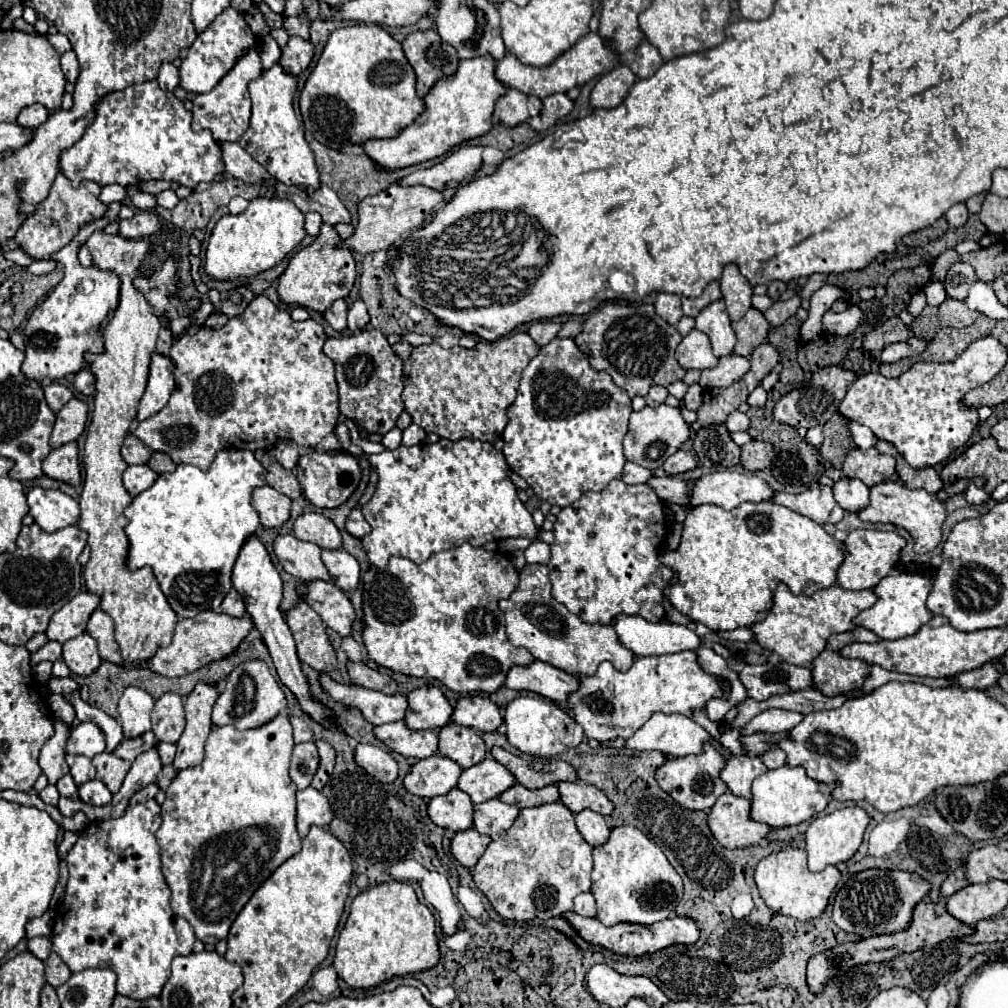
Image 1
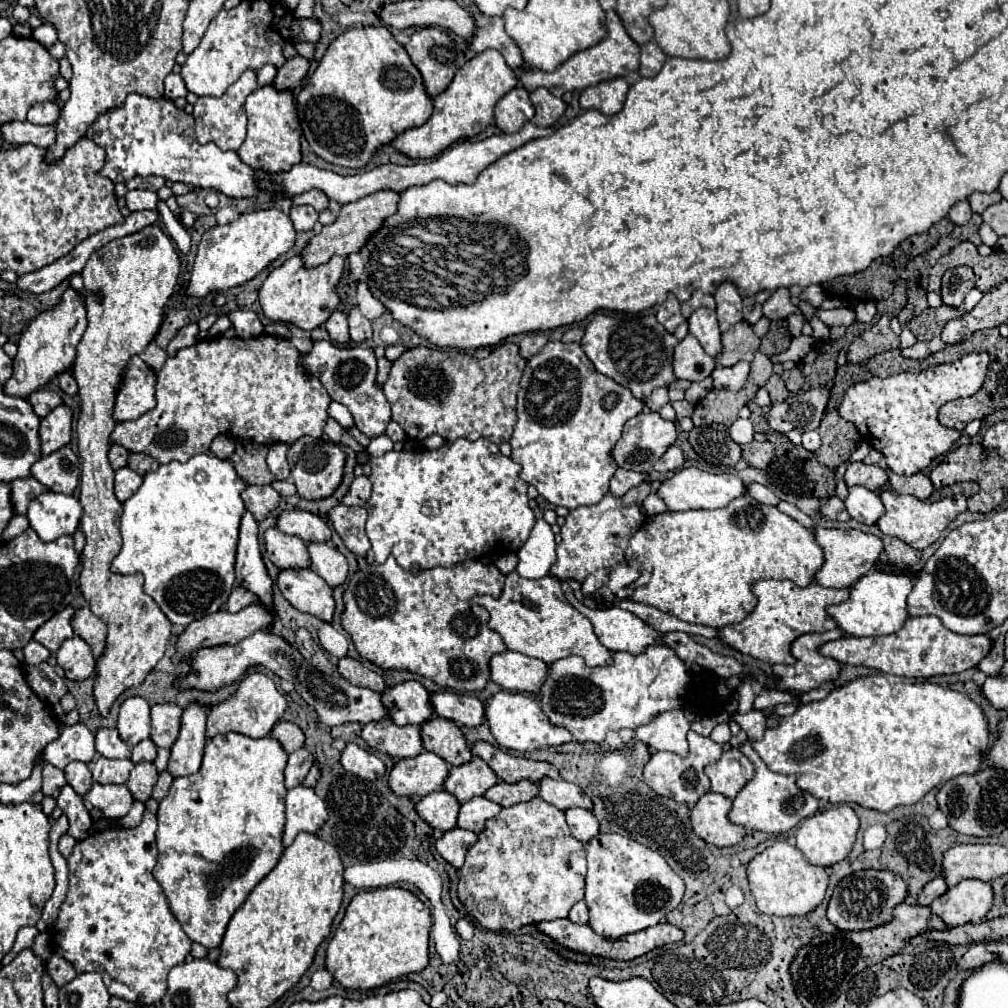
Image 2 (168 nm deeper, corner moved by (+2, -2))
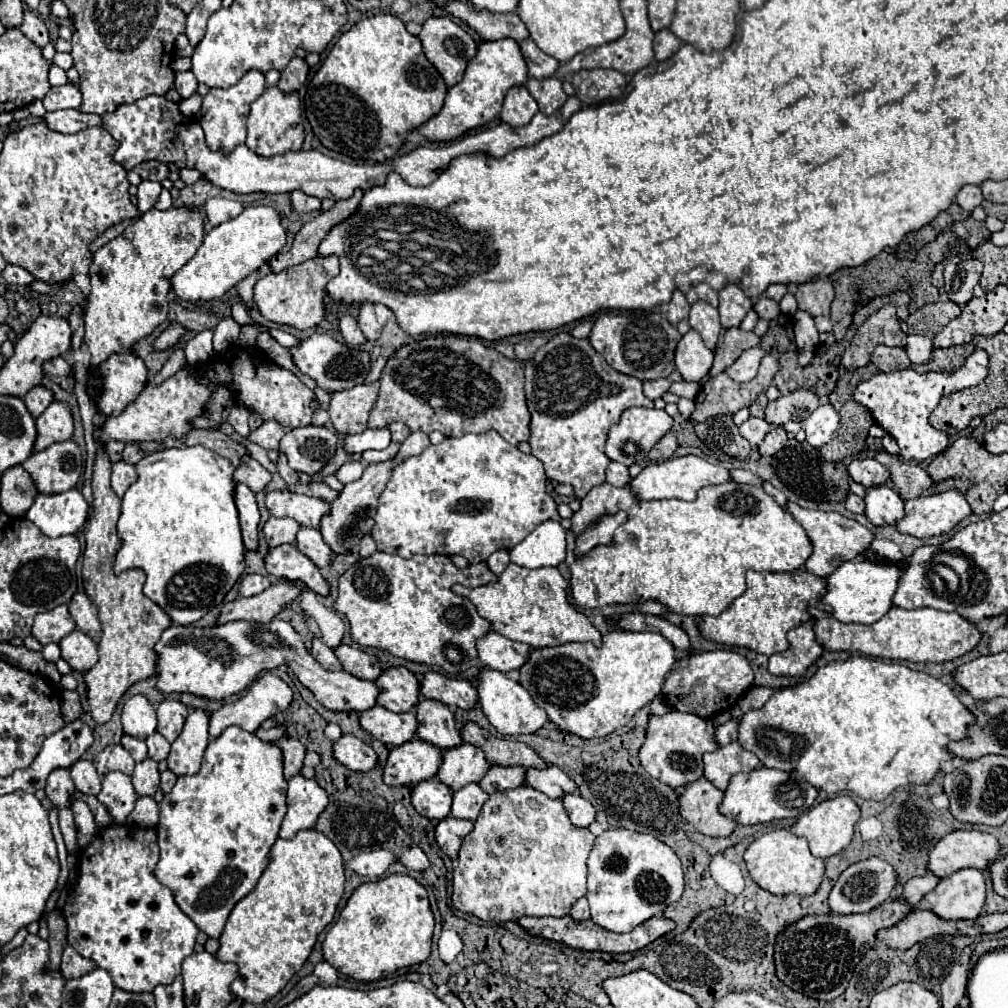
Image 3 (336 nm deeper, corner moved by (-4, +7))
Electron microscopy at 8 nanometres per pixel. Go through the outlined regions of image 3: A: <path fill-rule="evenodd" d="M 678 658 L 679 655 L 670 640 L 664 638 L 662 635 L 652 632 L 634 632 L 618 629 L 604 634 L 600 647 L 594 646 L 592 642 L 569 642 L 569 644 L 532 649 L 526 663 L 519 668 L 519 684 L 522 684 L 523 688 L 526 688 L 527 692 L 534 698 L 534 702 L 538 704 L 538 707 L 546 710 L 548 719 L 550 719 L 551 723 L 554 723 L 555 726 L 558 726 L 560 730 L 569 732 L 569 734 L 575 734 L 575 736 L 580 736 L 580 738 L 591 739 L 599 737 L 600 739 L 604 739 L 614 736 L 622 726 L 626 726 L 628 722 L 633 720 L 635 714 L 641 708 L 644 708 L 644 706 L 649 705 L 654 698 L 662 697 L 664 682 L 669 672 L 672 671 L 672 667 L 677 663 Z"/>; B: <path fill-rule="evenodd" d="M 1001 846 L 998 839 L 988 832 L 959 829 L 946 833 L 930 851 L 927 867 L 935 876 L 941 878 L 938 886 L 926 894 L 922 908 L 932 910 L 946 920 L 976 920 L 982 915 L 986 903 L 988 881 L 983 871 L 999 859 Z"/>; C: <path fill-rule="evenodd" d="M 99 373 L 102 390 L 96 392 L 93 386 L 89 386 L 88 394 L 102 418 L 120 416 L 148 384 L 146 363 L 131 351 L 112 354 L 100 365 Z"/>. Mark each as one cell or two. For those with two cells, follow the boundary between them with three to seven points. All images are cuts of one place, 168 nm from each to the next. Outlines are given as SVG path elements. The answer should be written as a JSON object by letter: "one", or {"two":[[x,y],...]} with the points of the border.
{"A":"one","B":{"two":[[982,871],[976,867],[963,867],[941,879]]},"C":"one"}

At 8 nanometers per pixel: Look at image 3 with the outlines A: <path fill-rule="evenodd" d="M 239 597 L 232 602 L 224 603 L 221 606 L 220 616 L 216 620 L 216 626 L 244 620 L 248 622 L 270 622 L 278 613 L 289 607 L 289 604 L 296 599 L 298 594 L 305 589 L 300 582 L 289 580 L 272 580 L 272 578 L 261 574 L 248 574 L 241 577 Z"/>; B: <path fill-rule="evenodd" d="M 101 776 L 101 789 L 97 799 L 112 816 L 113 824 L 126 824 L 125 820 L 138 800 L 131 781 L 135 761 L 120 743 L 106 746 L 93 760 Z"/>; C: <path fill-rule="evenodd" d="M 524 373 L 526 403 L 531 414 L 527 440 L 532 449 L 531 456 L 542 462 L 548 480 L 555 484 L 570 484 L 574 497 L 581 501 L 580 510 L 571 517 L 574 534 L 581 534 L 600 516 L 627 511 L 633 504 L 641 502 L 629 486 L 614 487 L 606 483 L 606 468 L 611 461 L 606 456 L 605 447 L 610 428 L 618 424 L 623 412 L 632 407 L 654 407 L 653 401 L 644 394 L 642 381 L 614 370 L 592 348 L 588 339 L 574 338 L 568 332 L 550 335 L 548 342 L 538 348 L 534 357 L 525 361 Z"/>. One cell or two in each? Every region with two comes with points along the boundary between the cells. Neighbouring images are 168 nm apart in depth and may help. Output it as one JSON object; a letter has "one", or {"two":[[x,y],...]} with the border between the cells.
{"A":{"two":[[273,580],[268,587],[259,593],[248,597],[239,596]]},"B":{"two":[[130,776],[122,771],[113,770],[108,771],[101,777]]},"C":{"two":[[605,483],[594,487],[581,501]]}}

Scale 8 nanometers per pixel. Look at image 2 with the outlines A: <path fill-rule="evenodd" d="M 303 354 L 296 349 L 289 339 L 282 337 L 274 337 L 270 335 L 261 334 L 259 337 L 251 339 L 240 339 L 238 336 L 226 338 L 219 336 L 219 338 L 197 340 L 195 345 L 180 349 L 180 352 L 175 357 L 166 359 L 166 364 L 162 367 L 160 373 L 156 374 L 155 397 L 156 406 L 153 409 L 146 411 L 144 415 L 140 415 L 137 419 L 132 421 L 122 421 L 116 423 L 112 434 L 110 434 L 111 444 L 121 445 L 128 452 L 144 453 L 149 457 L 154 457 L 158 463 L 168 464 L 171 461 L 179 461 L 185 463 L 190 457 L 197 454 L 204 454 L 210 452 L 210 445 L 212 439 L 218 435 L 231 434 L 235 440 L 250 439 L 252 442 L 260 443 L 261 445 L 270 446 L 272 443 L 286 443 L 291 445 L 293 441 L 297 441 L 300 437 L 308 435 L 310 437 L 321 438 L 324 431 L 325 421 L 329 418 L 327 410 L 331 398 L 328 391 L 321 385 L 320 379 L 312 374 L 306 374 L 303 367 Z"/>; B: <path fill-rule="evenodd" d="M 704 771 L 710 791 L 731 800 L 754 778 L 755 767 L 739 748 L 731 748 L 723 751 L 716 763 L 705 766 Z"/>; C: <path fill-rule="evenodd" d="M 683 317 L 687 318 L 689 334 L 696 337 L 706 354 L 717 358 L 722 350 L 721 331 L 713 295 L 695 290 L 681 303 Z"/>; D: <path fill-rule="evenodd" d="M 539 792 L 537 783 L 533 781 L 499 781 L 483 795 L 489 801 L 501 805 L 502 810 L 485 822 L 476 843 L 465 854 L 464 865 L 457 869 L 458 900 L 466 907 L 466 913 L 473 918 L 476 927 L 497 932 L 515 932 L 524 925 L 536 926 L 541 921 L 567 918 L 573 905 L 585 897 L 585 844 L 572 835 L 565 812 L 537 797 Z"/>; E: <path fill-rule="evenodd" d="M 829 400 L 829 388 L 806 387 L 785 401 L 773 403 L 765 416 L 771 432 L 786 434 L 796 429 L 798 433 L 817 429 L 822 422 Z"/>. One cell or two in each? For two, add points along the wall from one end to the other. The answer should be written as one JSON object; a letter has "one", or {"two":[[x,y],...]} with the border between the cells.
{"A":"one","B":"one","C":{"two":[[714,309],[700,306],[687,318]]},"D":{"two":[[536,796],[519,802],[502,807]]},"E":"one"}

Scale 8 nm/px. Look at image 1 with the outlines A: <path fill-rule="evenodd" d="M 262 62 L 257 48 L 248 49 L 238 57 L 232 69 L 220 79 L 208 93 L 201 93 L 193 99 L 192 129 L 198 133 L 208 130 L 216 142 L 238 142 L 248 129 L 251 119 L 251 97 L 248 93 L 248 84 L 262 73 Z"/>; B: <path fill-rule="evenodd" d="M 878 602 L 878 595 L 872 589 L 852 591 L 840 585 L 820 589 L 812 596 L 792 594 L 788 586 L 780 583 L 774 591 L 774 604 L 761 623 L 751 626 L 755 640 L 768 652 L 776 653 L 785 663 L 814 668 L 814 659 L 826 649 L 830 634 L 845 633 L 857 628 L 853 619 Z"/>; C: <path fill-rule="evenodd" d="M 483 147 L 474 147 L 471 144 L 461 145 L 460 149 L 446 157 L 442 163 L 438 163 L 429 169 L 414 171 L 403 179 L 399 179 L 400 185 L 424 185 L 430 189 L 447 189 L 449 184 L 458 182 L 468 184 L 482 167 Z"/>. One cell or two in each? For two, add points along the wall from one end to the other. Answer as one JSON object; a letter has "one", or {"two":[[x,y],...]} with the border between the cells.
{"A":"one","B":"one","C":"one"}

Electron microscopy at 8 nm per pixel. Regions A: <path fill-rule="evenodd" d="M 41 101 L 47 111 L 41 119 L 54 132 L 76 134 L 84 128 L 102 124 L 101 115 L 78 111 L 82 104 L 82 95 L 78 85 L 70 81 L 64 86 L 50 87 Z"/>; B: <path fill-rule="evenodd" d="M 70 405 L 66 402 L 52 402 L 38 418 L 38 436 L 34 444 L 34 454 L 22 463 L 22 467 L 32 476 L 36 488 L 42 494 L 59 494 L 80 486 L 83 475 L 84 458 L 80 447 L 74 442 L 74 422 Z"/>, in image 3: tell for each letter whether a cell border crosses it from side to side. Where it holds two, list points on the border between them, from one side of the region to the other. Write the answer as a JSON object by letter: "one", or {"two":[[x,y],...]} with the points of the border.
{"A":{"two":[[77,109],[55,109],[47,112]]},"B":{"two":[[71,439],[57,441],[43,449],[34,451]]}}

